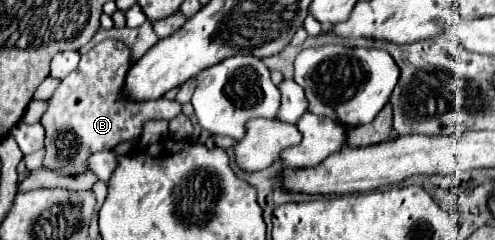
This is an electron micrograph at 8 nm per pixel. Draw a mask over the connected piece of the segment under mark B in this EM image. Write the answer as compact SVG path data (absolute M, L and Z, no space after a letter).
M104 40L80 58L78 68L58 84L42 114L40 124L46 132L46 154L40 168L52 170L58 176L80 176L88 172L90 154L112 150L122 142L138 138L148 120L172 120L182 112L180 104L164 97L134 104L132 100L124 100L120 92L124 90L124 78L130 66L132 52L120 40Z

